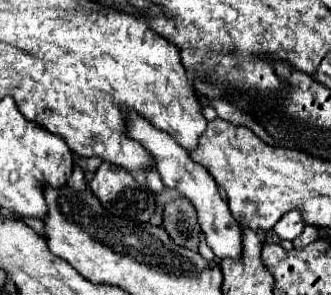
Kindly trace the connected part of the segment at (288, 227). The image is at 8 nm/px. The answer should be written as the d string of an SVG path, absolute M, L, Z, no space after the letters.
M290 211L286 213L276 225L274 225L274 233L280 237L280 239L288 239L288 241L294 241L304 229L304 223L302 223L302 217L298 211Z

